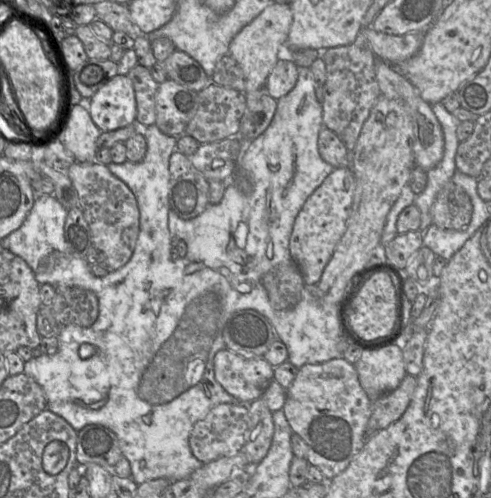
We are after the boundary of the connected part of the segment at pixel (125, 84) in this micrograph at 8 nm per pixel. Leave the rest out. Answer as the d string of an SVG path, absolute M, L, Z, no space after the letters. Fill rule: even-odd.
M127 74L114 76L85 105L93 122L102 132L136 123L135 91Z

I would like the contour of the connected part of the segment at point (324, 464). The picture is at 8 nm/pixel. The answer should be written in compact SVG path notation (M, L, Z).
M344 358L303 365L291 386L286 389L286 401L282 408L284 415L294 434L301 437L307 445L305 459L322 472L325 481L344 472L364 448L372 402L360 385L355 366Z

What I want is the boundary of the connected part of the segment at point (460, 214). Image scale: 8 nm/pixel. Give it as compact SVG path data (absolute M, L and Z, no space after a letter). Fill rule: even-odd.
M452 180L438 192L430 208L432 224L444 230L465 230L472 213L471 198Z

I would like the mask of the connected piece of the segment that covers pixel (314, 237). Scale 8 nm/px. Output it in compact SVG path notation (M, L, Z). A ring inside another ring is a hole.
M348 165L334 169L308 197L295 219L289 250L292 261L299 268L307 287L315 287L318 284L324 268L345 233L355 188L355 176Z

